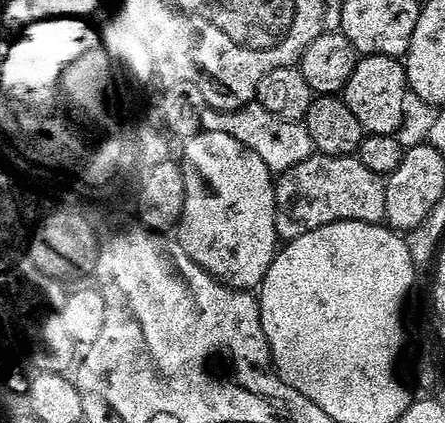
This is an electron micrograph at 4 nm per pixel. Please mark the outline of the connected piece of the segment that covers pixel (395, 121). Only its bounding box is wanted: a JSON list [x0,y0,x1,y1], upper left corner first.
[342,53,409,134]

